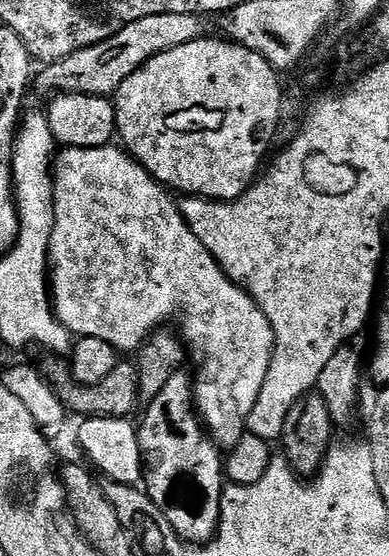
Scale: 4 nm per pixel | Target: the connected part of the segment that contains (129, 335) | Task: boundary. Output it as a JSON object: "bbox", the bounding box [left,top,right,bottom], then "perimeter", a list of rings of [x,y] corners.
{"bbox":[49,144,275,451],"perimeter":[[[114,144],[93,147],[92,149],[68,149],[54,158],[53,176],[55,178],[55,227],[51,236],[51,256],[49,258],[49,288],[51,290],[51,300],[55,306],[55,314],[59,316],[60,323],[76,338],[92,337],[93,339],[105,339],[114,349],[118,349],[120,354],[131,355],[138,350],[139,346],[160,328],[170,317],[175,317],[179,313],[179,329],[181,340],[189,354],[189,361],[196,365],[193,369],[193,384],[195,386],[195,408],[203,424],[207,426],[207,431],[219,446],[220,450],[229,451],[241,443],[241,439],[249,431],[249,415],[253,415],[253,407],[257,403],[257,395],[261,395],[261,387],[265,387],[265,375],[269,375],[271,366],[271,351],[275,347],[275,336],[273,327],[261,311],[257,302],[248,295],[246,289],[234,285],[229,278],[223,274],[222,267],[217,264],[213,254],[206,249],[193,235],[193,231],[185,223],[181,215],[176,198],[164,186],[160,185],[155,178],[144,171],[143,166],[122,148],[115,149]]]}

